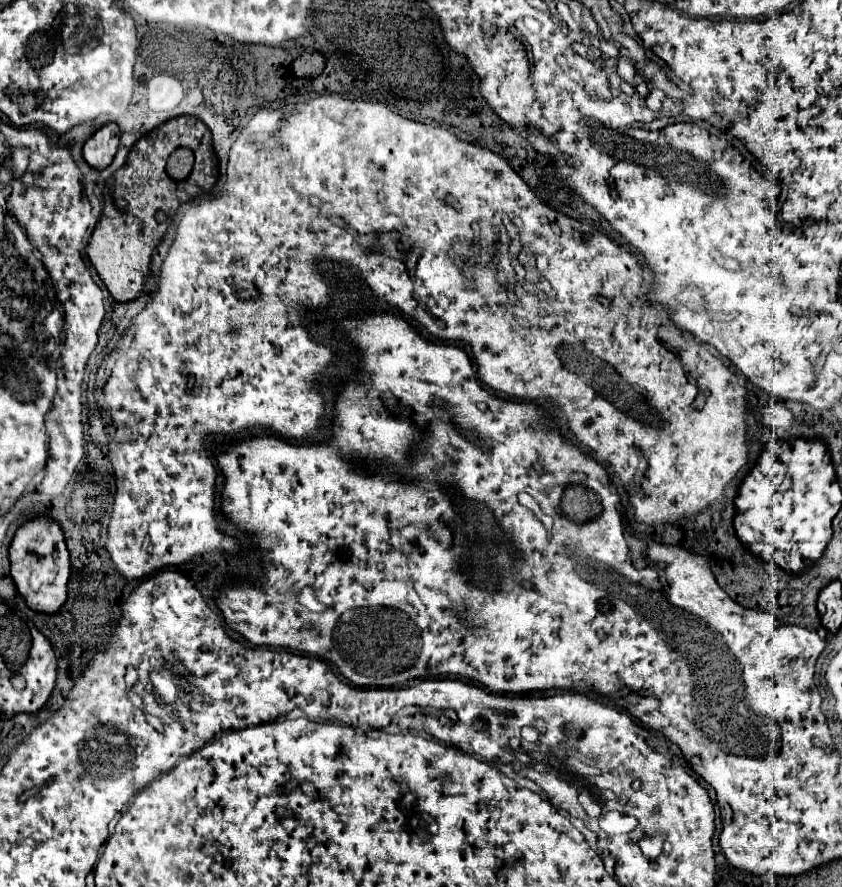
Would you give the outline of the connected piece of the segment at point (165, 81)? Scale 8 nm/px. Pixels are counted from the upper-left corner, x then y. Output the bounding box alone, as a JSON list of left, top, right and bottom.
[148,74,184,112]

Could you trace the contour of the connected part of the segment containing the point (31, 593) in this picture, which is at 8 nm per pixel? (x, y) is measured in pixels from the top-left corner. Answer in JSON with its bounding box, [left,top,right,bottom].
[10,518,70,614]

